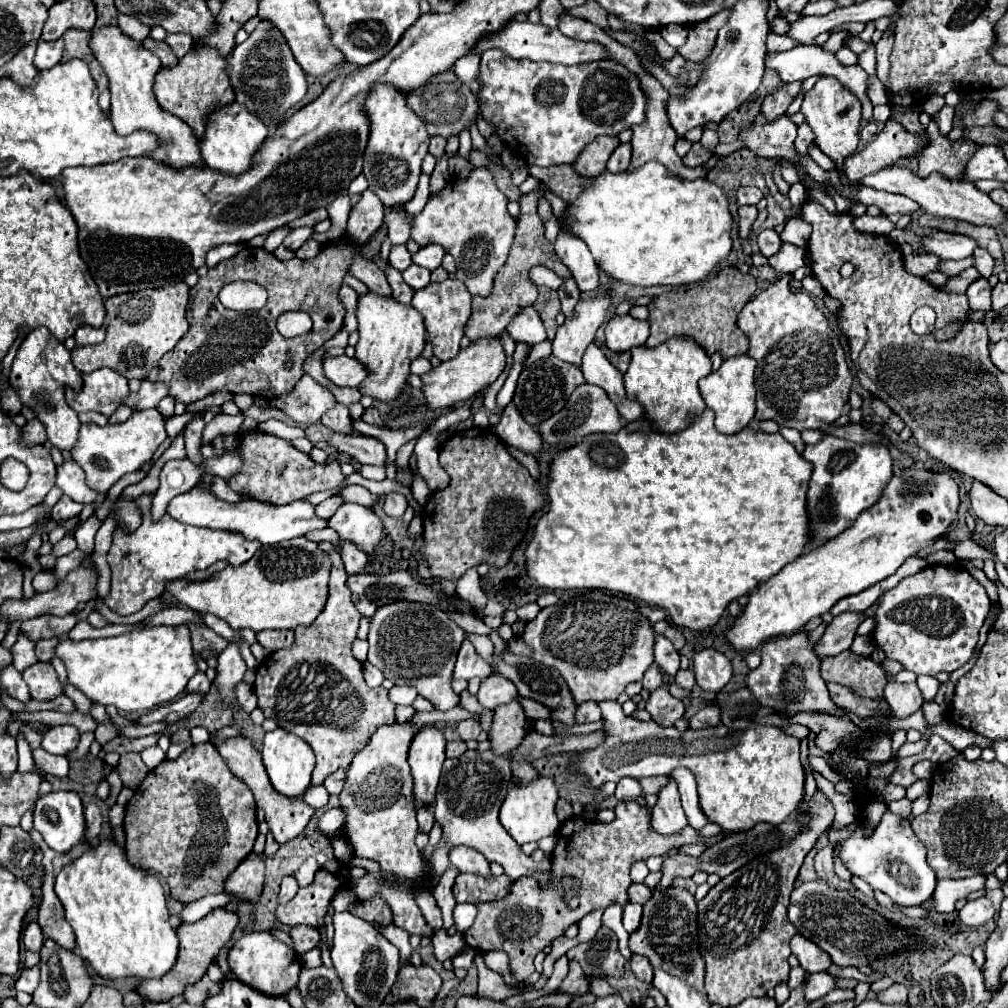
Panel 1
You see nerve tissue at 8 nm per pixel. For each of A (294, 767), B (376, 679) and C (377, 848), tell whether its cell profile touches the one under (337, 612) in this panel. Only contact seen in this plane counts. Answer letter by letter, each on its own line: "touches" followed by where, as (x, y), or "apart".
A: touches (306, 743)
B: touches (365, 681)
C: touches (367, 741)

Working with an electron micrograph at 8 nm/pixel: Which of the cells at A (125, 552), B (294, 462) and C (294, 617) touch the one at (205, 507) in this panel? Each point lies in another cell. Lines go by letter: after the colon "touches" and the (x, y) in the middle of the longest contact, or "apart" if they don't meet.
A: touches (214, 528)
B: touches (276, 504)
C: touches (283, 541)

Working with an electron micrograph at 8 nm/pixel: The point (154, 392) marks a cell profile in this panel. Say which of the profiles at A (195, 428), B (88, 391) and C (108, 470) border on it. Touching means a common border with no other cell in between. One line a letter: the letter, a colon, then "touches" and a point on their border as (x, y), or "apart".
A: apart
B: touches (124, 397)
C: touches (144, 409)

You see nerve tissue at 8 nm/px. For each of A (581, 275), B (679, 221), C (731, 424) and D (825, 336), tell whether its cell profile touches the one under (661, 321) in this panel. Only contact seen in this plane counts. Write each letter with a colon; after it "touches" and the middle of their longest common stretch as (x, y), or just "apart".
A: apart
B: touches (692, 284)
C: touches (735, 355)
D: touches (738, 324)

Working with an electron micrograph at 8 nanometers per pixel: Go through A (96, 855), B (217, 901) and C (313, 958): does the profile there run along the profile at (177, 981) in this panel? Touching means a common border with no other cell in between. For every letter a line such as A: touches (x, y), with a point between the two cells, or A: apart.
A: touches (174, 962)
B: touches (204, 915)
C: apart

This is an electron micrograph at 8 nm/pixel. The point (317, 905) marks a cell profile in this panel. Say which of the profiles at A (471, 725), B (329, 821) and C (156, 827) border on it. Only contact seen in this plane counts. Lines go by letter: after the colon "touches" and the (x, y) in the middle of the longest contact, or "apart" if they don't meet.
A: apart
B: apart
C: apart

